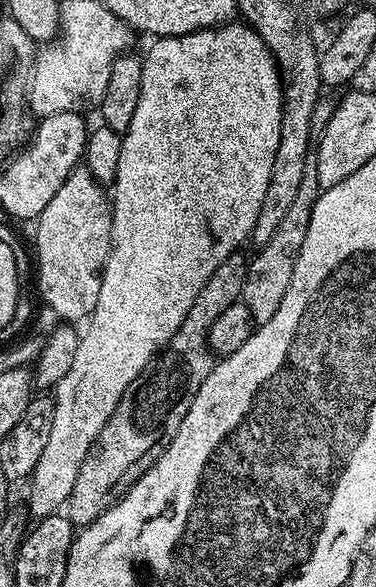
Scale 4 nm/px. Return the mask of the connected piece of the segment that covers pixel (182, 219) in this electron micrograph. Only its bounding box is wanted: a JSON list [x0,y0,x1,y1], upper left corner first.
[28,22,282,518]

